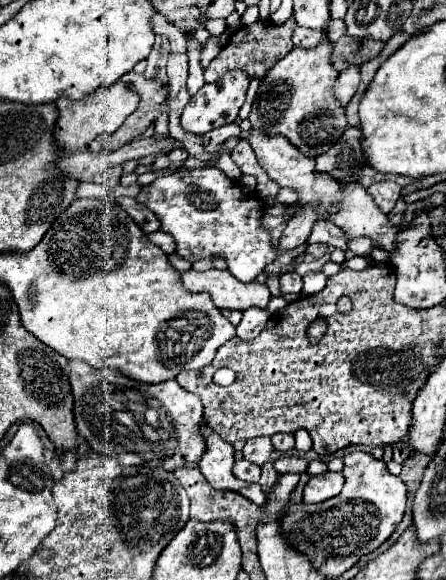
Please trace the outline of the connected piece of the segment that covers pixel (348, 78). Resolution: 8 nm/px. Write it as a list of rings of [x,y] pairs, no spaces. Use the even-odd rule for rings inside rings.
[[[357,65],[347,67],[345,71],[339,71],[337,81],[333,85],[333,93],[337,95],[341,107],[347,107],[347,103],[351,101],[351,97],[357,91],[357,85],[359,85],[359,67]]]

